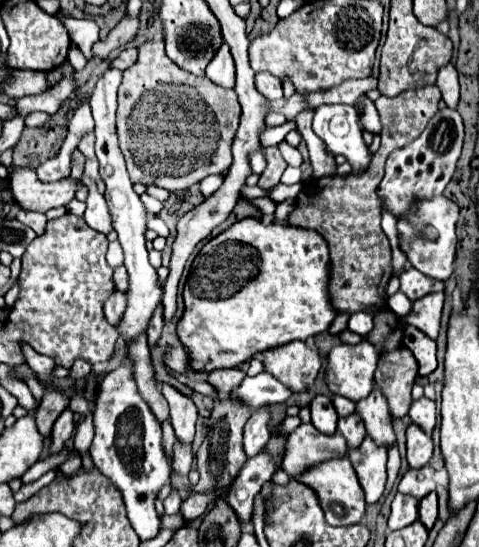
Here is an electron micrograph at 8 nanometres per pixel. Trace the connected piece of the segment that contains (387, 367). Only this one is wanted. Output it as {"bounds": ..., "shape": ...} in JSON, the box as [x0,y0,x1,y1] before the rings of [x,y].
{"bounds":[374,347,418,419],"shape":[[[400,347],[392,353],[384,353],[380,357],[374,381],[388,401],[392,419],[402,419],[408,415],[408,409],[412,405],[410,389],[414,385],[416,375],[418,363],[406,347]]]}

